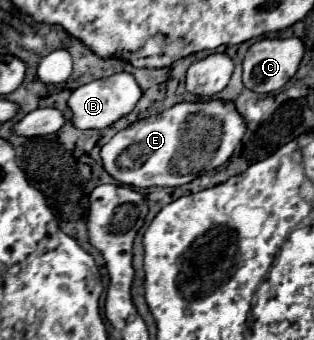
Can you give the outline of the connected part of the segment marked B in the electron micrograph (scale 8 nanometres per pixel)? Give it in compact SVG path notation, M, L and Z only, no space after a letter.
M118 72L108 78L92 80L90 84L84 84L76 88L68 100L68 106L72 110L72 124L80 130L90 130L90 128L108 128L112 126L118 118L130 114L140 100L142 90L136 82L136 78L130 72Z

